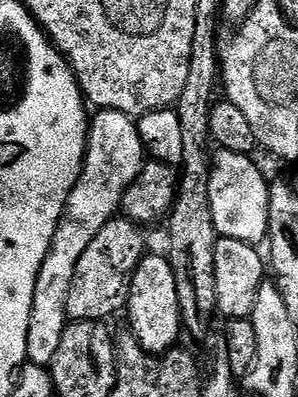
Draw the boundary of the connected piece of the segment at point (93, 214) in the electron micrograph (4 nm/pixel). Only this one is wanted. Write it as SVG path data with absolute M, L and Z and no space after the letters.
M103 109L92 114L89 122L89 139L85 143L85 166L81 168L79 179L67 199L65 210L59 219L59 227L47 251L47 259L43 259L43 267L39 267L39 275L35 279L35 299L31 303L31 323L27 327L28 364L52 366L55 355L63 343L63 331L71 324L67 315L67 295L75 279L75 267L79 259L83 259L83 251L87 251L91 239L95 239L95 235L99 235L99 231L103 231L103 227L107 227L107 223L118 216L123 195L127 195L127 187L135 183L146 160L145 144L139 135L137 121L134 118L128 113L120 113L114 109Z

